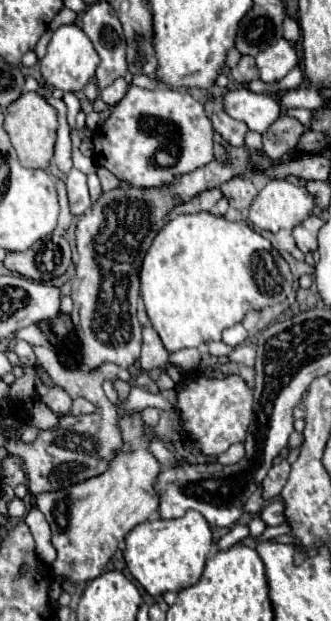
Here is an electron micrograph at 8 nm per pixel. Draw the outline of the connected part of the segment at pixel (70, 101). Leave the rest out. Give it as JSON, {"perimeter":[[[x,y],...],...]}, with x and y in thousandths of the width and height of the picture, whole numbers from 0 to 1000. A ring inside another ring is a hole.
{"perimeter":[[[199,148],[193,155],[187,155],[187,161],[193,161],[193,167],[202,172],[202,195],[208,203],[218,206],[230,206],[230,184],[242,180],[242,164],[236,164],[236,158],[218,151],[218,148]]]}

